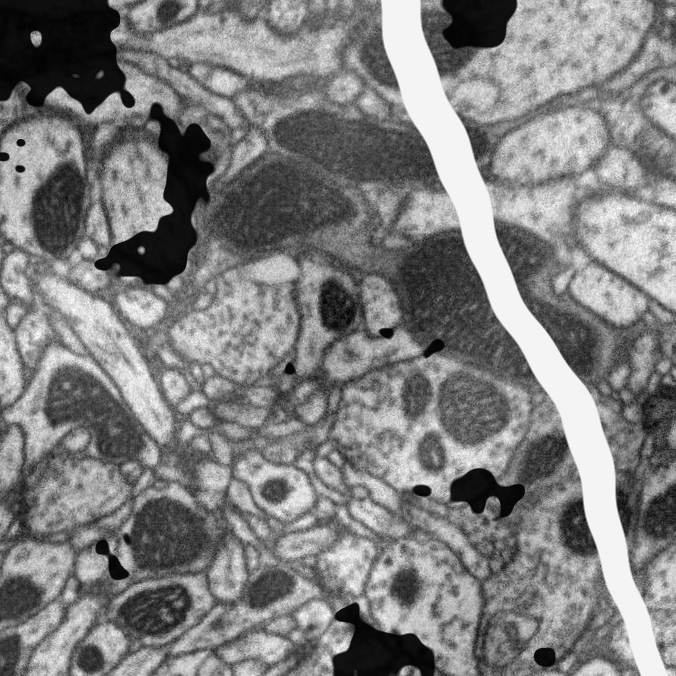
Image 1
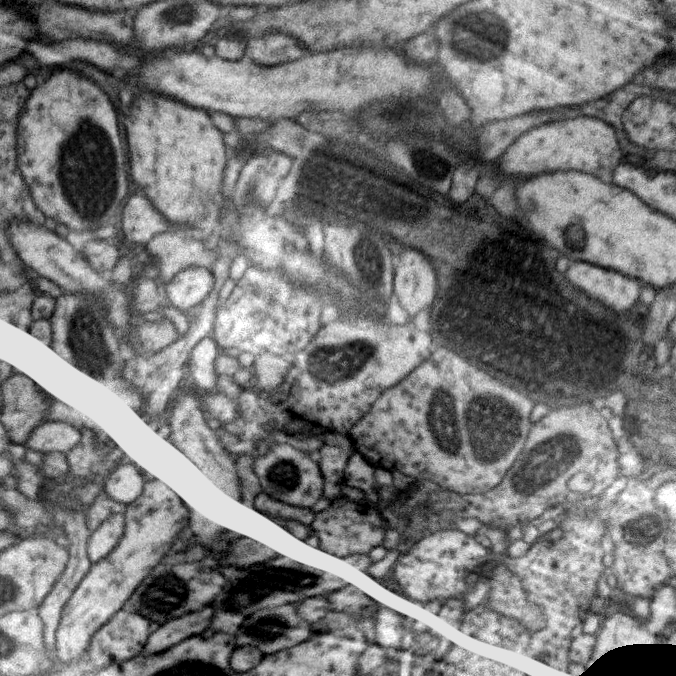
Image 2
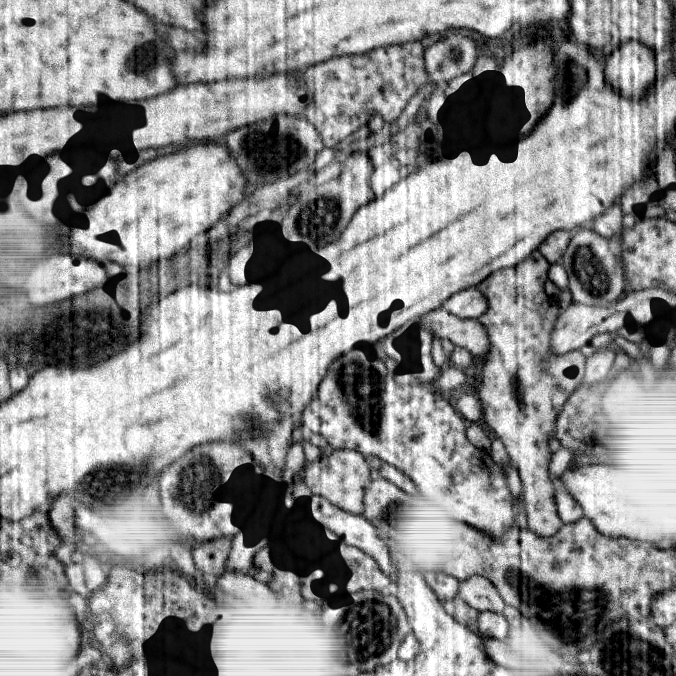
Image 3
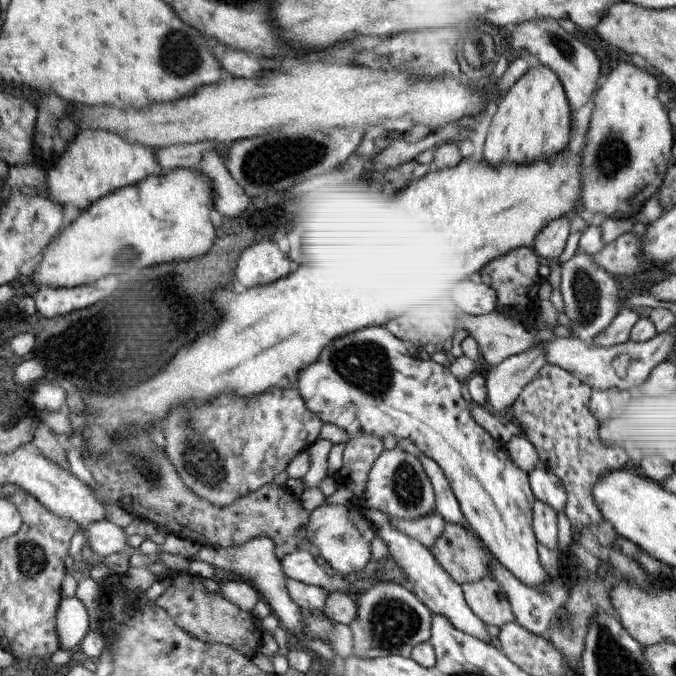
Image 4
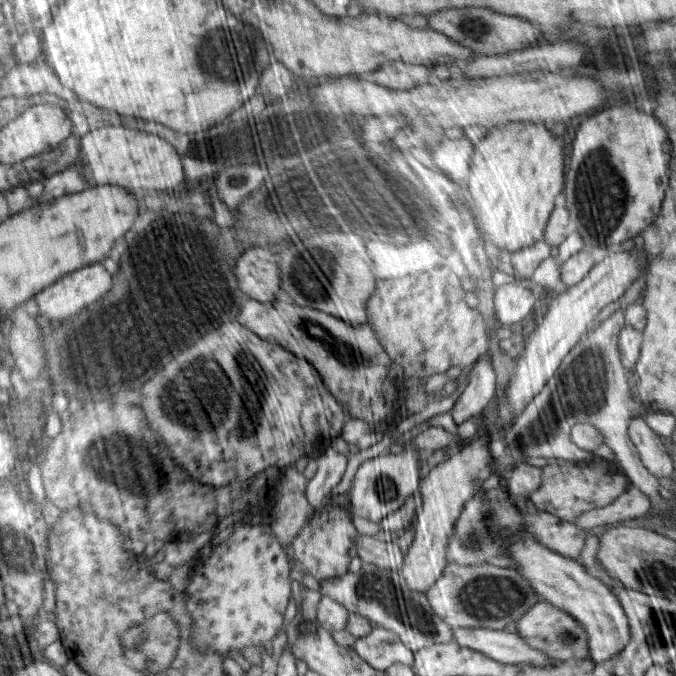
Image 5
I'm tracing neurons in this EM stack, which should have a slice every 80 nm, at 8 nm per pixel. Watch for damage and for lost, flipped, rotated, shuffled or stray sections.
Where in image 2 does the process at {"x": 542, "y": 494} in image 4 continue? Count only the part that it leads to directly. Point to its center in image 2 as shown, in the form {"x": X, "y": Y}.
{"x": 124, "y": 485}

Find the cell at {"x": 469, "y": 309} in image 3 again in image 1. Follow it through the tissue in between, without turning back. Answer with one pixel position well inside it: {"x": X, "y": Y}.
{"x": 142, "y": 309}

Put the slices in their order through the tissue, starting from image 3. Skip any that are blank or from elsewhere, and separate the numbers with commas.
3, 4, 2, 5, 1

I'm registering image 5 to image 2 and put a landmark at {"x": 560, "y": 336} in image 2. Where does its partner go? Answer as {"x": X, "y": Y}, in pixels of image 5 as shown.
{"x": 111, "y": 332}

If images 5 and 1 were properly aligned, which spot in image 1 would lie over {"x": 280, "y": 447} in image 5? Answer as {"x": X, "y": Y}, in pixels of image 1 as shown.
{"x": 400, "y": 474}

